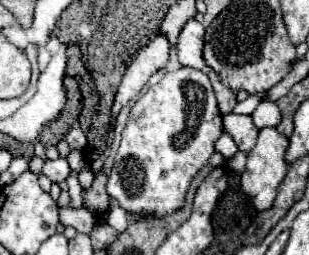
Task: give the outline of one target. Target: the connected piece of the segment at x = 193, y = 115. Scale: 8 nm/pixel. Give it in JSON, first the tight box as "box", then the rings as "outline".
{"box":[107,68,223,218],"outline":[[[181,68],[167,72],[159,84],[151,86],[131,108],[127,126],[123,130],[121,146],[115,156],[115,166],[107,180],[107,192],[119,202],[127,212],[149,212],[155,218],[167,216],[169,212],[181,208],[185,190],[189,188],[193,176],[207,164],[213,156],[215,140],[223,134],[221,114],[217,110],[217,100],[209,78],[193,68]]]}

